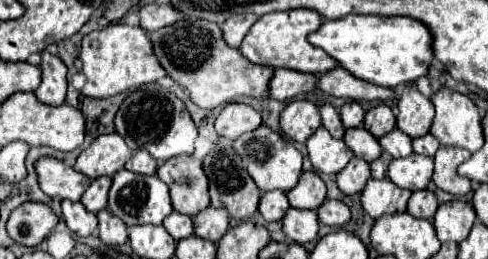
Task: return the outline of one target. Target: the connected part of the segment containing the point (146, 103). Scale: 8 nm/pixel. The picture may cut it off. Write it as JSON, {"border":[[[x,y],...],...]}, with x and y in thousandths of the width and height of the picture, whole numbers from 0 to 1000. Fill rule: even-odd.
{"border":[[[277,351],[268,359],[236,444],[236,498],[252,521],[268,575],[301,575],[322,622],[342,622],[363,598],[391,598],[404,537],[404,490],[379,421],[375,390],[342,351]]]}

